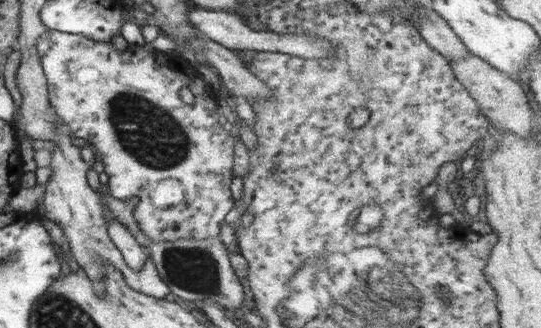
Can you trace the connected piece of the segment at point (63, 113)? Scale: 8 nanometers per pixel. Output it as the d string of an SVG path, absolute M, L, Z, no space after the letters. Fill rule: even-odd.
M47 30L43 35L38 37L36 48L40 55L40 62L44 69L44 74L48 84L48 98L50 105L58 117L63 120L69 127L71 133L78 139L79 144L95 145L95 149L101 155L104 172L109 176L108 187L109 193L114 198L121 201L131 202L134 211L134 218L141 227L143 235L146 235L153 241L175 241L184 237L197 237L198 239L215 239L219 238L221 231L221 221L226 219L226 214L234 206L233 195L230 193L229 186L231 179L234 177L233 170L233 148L235 142L235 133L227 132L219 122L219 116L222 115L217 105L216 93L212 90L202 75L198 73L196 67L179 59L175 54L162 54L157 51L145 51L141 47L131 45L125 49L117 49L109 42L100 42L88 38L86 35L63 33L62 31ZM183 87L189 88L189 93L195 96L195 101L187 104L183 101ZM163 179L177 179L183 186L183 201L176 206L158 208L151 201L151 192Z

